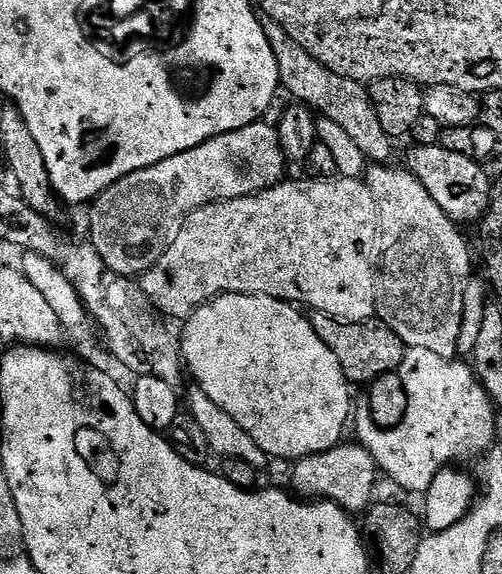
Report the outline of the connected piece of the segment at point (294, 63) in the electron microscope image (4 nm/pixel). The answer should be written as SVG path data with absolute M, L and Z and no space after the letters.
M266 23L265 33L271 42L271 50L275 50L281 88L289 91L294 101L312 108L314 113L320 114L324 119L335 122L335 126L342 127L355 141L355 146L359 146L359 150L363 150L363 154L370 161L383 166L388 165L392 161L389 159L393 156L395 140L387 134L387 130L383 130L383 122L379 122L379 114L375 112L368 87L327 70L327 66L323 66L323 62L319 62L311 53L303 50L303 46L299 46L299 42L295 42L295 38L291 38L287 30L283 30L283 26Z

